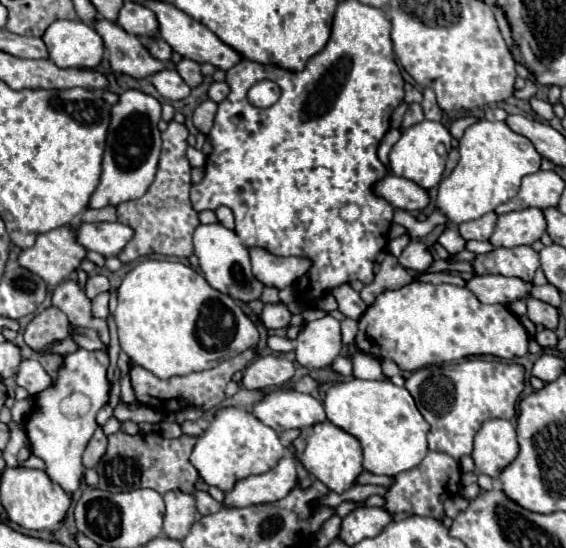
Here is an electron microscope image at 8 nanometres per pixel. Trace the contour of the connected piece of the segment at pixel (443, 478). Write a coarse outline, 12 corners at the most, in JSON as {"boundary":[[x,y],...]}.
{"boundary":[[428,452],[394,476],[384,494],[390,514],[442,520],[462,470],[448,454]]}

